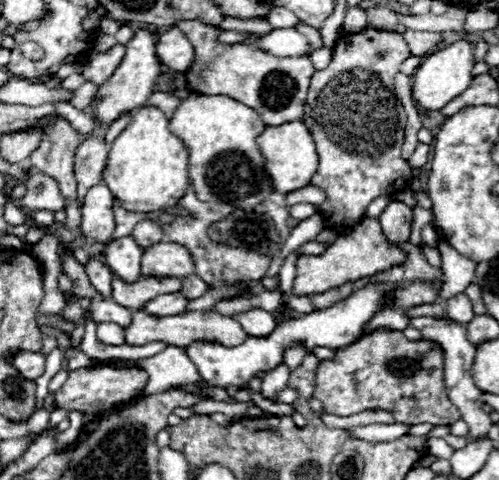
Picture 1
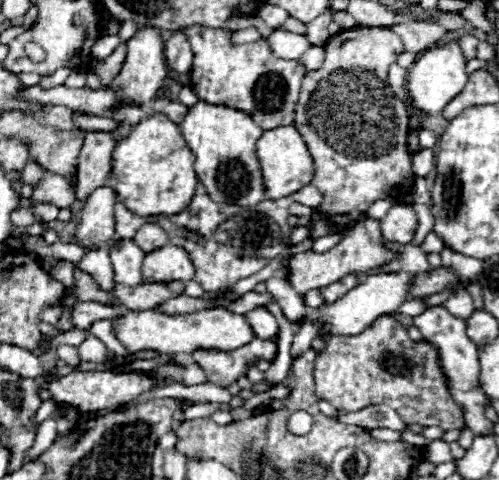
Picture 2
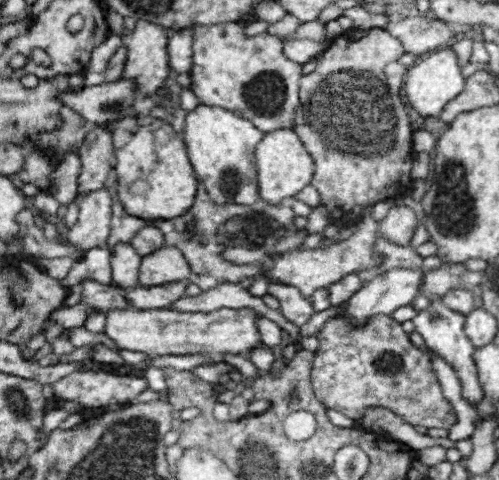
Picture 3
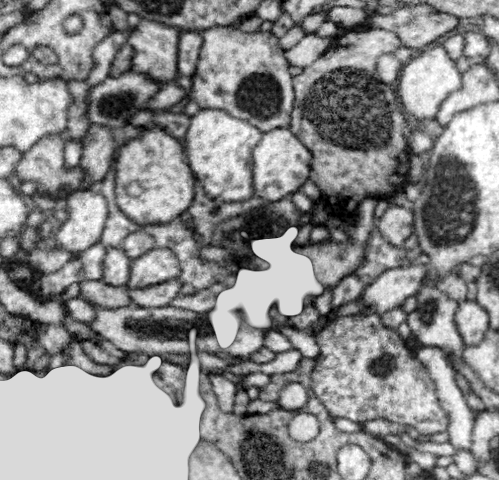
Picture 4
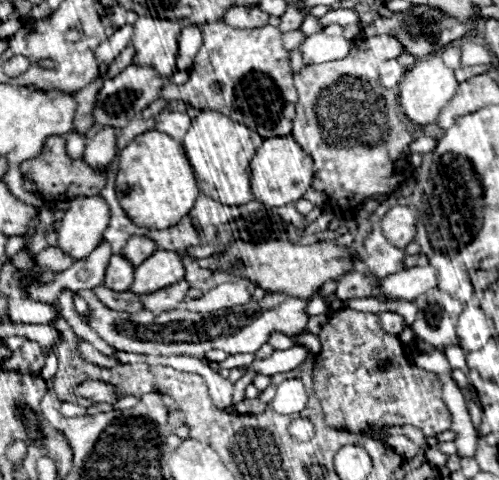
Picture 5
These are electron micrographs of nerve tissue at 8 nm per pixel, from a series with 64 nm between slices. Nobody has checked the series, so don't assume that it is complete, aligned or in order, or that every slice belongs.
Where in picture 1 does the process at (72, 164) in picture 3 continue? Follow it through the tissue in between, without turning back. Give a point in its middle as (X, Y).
(42, 191)

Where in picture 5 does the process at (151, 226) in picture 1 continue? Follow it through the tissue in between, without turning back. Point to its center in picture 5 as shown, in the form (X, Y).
(138, 248)

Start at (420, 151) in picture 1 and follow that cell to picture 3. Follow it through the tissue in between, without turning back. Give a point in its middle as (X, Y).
(421, 169)

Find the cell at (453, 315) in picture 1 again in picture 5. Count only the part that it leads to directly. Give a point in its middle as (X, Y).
(472, 210)

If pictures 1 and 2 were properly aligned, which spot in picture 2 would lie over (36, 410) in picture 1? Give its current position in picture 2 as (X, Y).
(31, 411)

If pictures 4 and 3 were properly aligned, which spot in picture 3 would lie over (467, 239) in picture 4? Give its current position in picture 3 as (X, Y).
(473, 240)

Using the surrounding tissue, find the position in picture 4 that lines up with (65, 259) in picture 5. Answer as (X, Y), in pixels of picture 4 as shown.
(60, 257)

